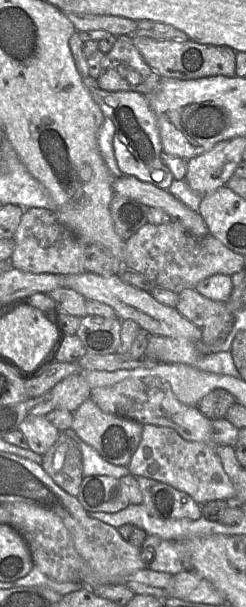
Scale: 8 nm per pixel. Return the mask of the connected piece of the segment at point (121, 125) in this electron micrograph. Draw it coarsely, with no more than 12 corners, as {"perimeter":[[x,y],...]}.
{"perimeter":[[78,31],[69,46],[83,84],[114,124],[120,171],[157,188],[174,177],[146,96],[102,90]]}

